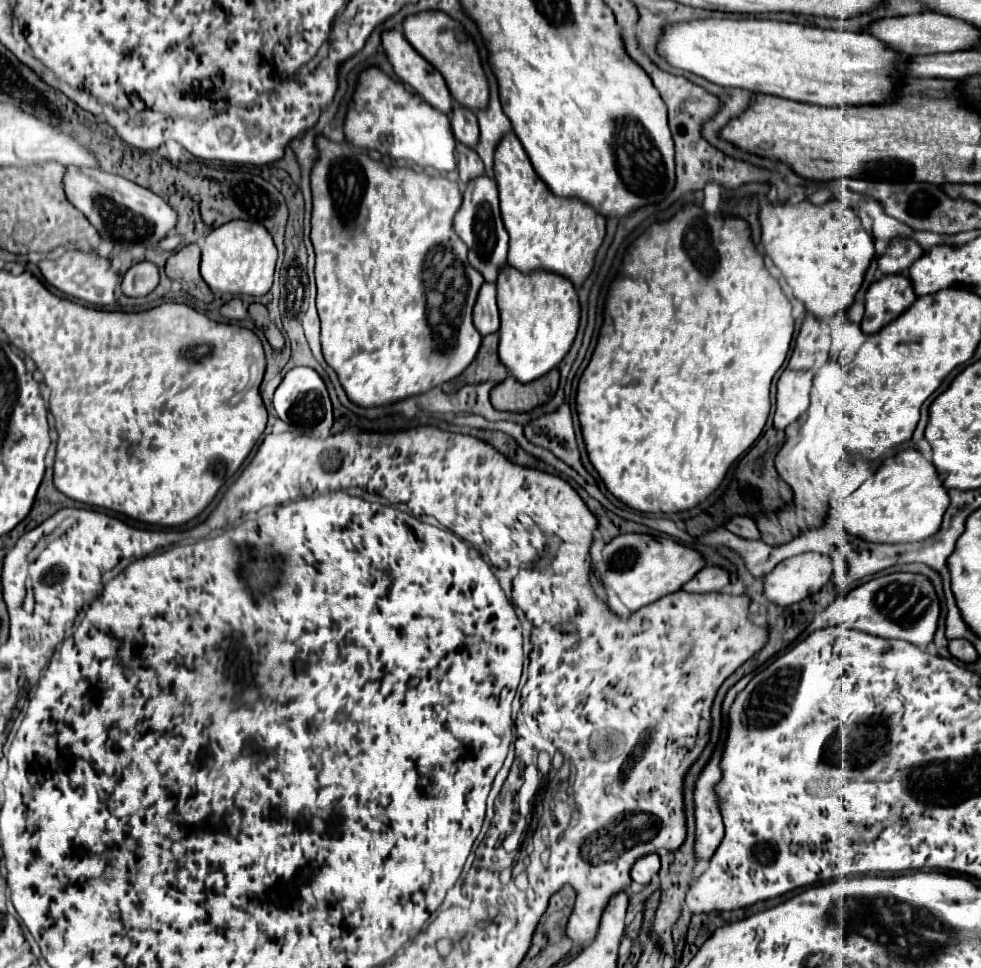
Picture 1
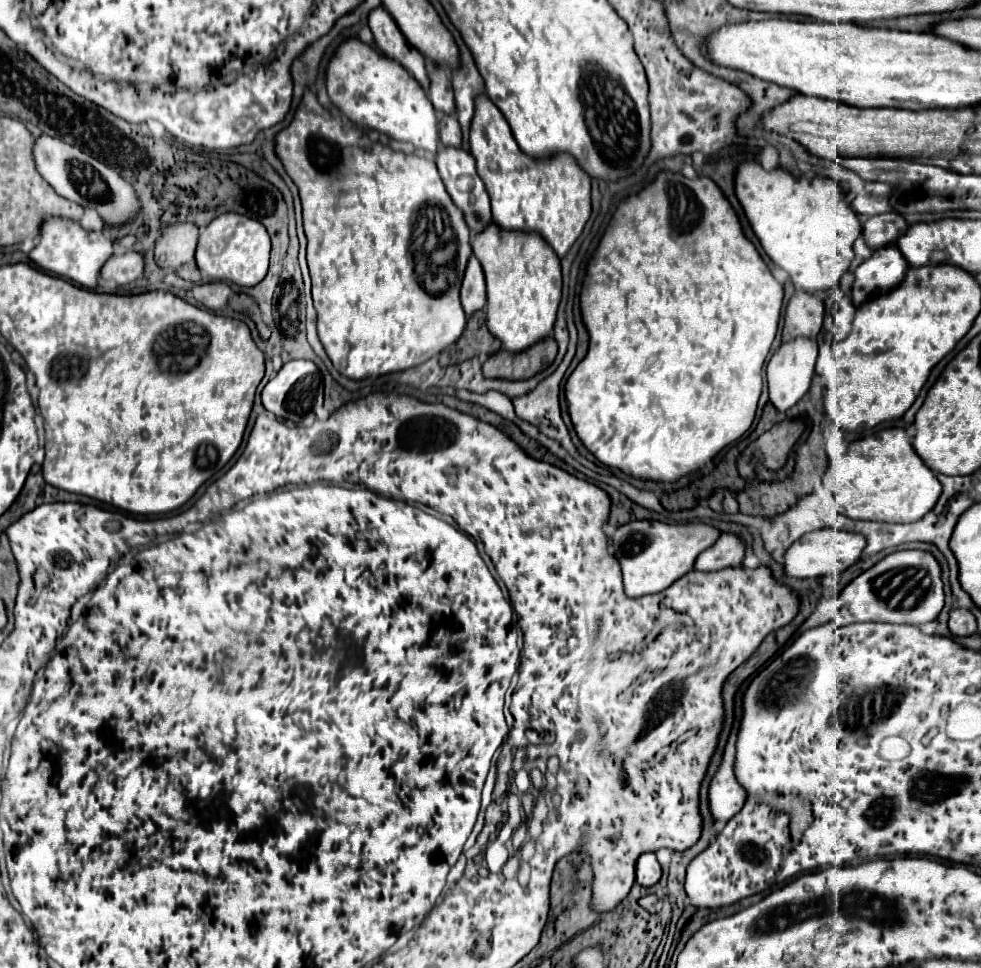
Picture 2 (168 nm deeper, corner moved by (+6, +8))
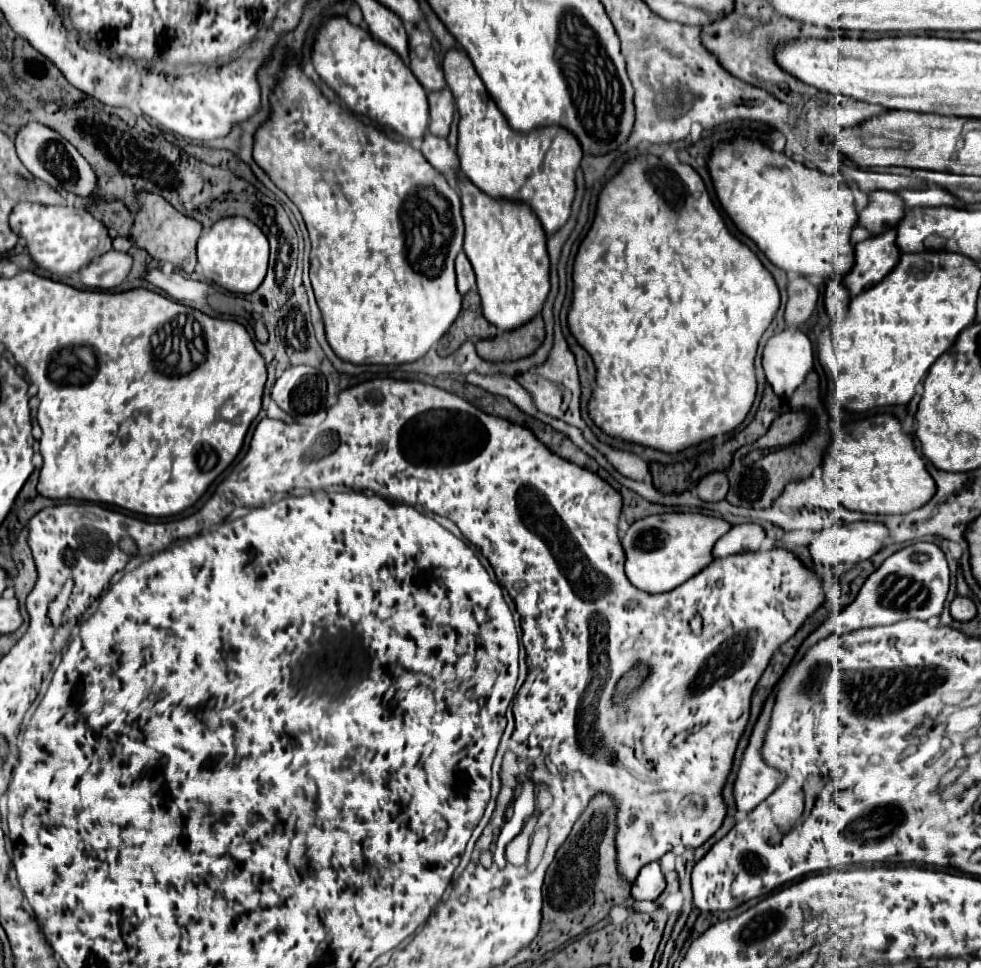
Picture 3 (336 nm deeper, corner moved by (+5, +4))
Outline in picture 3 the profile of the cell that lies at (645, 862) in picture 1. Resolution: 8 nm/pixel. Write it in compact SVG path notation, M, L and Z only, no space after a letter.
M659 862L645 864L635 882L631 884L631 894L637 900L655 900L663 890L665 890L665 878L661 874Z

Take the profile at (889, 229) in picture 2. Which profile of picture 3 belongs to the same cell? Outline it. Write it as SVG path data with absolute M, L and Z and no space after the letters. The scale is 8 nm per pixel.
M879 190L869 196L867 208L859 214L859 226L869 230L871 236L877 236L883 234L885 230L899 226L903 216L905 216L903 200L897 194Z

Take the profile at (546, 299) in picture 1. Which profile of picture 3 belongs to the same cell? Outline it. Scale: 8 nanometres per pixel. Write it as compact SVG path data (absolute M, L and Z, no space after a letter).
M465 176L459 182L465 220L463 252L477 276L483 316L499 332L515 330L515 326L529 322L533 314L541 314L551 292L545 230L529 206L487 198Z

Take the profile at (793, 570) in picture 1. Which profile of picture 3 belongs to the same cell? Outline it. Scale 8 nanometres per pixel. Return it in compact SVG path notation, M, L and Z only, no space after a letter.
M857 522L825 528L813 534L809 554L815 564L837 566L845 562L861 562L883 548L887 528L875 522Z

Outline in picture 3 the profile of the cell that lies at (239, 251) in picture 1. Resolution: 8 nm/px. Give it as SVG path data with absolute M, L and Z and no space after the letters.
M223 218L215 222L205 236L199 238L197 258L207 280L235 294L251 294L257 290L257 286L261 286L267 274L269 242L265 234L247 218Z

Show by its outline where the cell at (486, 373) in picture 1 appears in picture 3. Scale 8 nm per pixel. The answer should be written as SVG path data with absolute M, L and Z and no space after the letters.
M469 292L467 296L463 296L463 310L461 310L457 322L451 326L451 330L441 340L437 352L439 352L439 356L449 356L455 350L459 350L463 342L479 340L479 338L491 338L493 334L497 334L497 330L493 324L489 324L483 318L479 294Z

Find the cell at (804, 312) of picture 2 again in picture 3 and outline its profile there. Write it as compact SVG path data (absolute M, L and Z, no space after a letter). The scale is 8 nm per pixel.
M797 276L797 278L789 280L787 292L789 292L789 300L787 300L787 308L785 308L785 322L787 322L787 326L799 328L815 312L817 300L819 300L819 290L807 278Z

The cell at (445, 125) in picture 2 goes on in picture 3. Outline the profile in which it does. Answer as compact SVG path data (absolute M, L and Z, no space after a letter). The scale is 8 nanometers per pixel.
M449 88L441 92L429 92L429 132L439 138L447 138L453 122L453 94Z

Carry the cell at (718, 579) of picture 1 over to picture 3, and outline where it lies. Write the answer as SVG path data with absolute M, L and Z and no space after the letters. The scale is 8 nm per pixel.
M739 524L733 526L725 536L721 536L713 548L713 558L725 558L737 552L757 552L765 532L757 524Z

